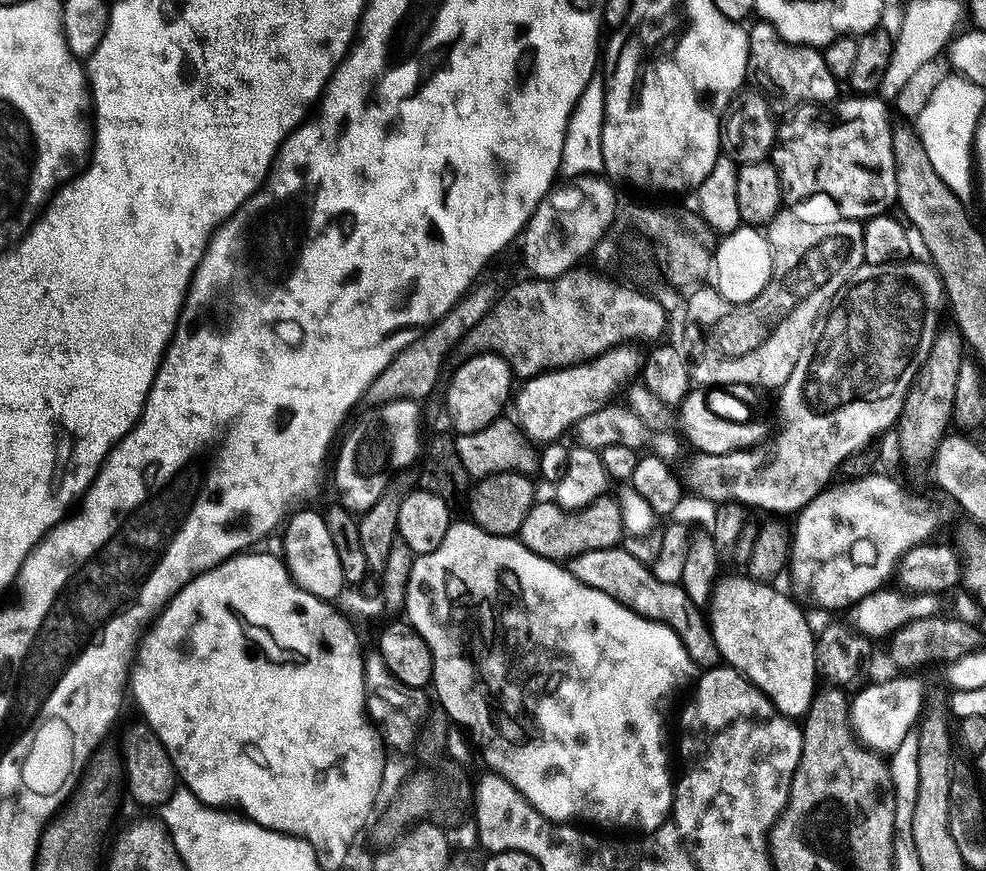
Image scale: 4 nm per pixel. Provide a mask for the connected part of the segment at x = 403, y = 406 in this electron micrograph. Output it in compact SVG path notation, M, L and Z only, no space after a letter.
M381 400L379 402L373 403L372 408L368 408L364 413L361 414L360 417L357 418L356 421L353 419L351 421L352 429L349 430L348 433L345 431L343 433L342 439L339 441L340 444L340 453L336 456L336 492L338 495L339 503L343 504L345 508L348 509L349 512L353 514L359 514L361 512L365 512L366 510L370 510L374 506L374 502L378 502L378 498L382 498L385 492L389 491L390 485L388 484L392 480L392 471L395 468L408 468L412 464L412 459L419 457L422 452L422 440L420 444L420 407L421 405L414 400Z

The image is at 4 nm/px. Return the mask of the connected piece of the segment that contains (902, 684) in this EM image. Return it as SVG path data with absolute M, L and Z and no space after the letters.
M896 674L889 680L880 680L877 684L868 684L857 696L851 697L848 705L848 717L852 720L853 733L865 748L871 752L891 754L898 746L905 744L907 735L918 724L925 711L924 684L916 674Z

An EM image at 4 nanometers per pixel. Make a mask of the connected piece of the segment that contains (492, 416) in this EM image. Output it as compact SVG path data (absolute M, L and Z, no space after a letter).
M477 352L465 355L463 359L453 370L448 380L448 389L444 392L444 404L448 407L448 416L457 433L482 430L482 426L490 426L490 422L501 419L503 412L500 411L507 404L509 407L514 392L514 377L510 366L498 354Z

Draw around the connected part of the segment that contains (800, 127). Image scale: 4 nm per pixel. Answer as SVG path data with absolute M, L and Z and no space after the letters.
M848 94L848 97L837 98L831 104L802 104L787 117L788 120L779 125L776 133L776 145L772 148L771 162L778 170L778 182L780 183L780 195L783 203L788 206L796 206L799 200L808 200L811 196L829 196L840 207L839 215L846 220L865 221L871 216L883 216L889 211L888 207L896 204L896 163L894 162L894 142L892 141L893 121L888 121L889 105L876 94Z

